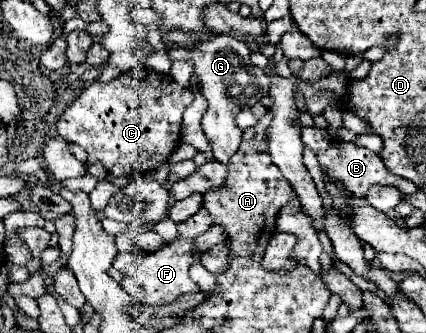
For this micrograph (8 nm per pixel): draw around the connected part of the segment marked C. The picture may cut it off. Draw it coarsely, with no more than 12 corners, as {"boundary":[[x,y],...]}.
{"boundary":[[148,68],[92,82],[58,134],[114,176],[180,146],[192,90]]}

